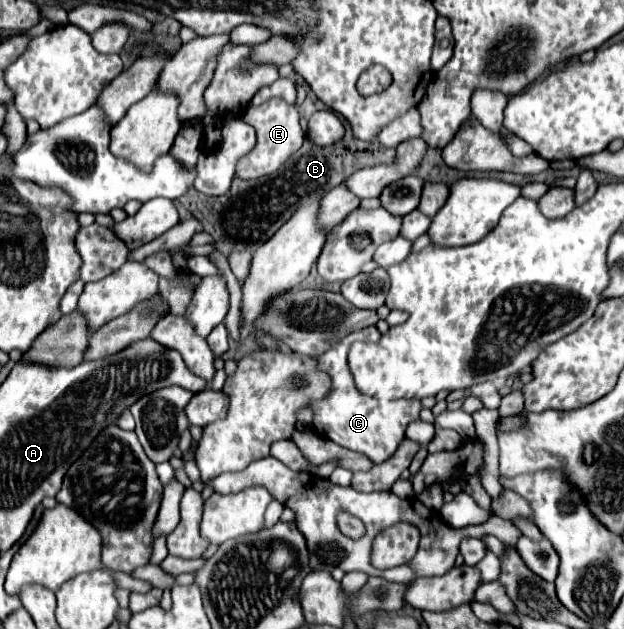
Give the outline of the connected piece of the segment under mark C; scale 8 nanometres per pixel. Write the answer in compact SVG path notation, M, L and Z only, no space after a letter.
M367 326L363 330L351 332L345 338L341 338L337 344L333 344L327 352L317 356L317 370L325 372L331 378L331 390L325 398L313 400L309 408L313 410L313 422L311 428L333 440L335 444L361 452L375 464L385 462L401 444L405 438L405 428L409 422L419 420L419 410L421 404L419 400L391 400L391 402L377 402L375 398L367 398L365 394L359 394L355 390L355 384L351 382L349 376L349 366L347 366L347 352L355 340L367 340L367 342L377 342L381 338L379 330L375 326Z

